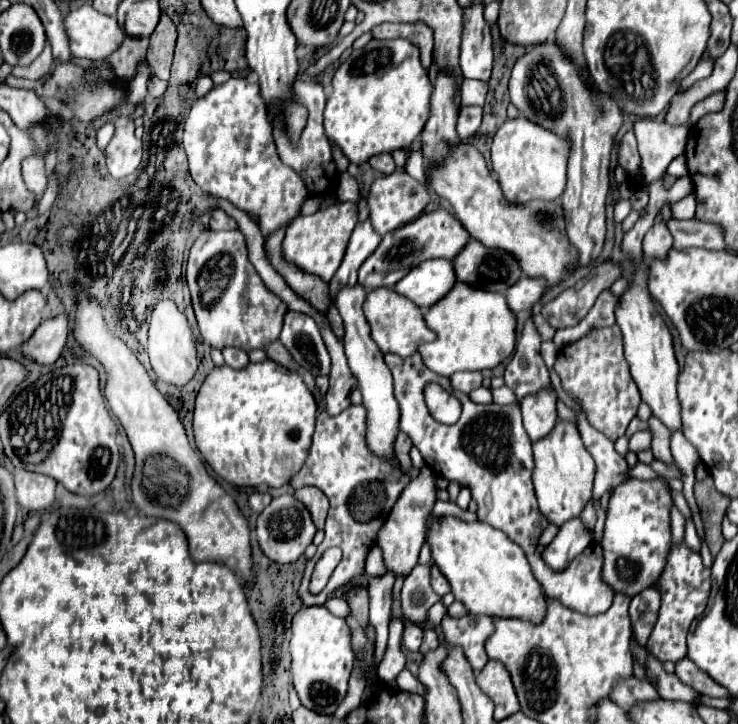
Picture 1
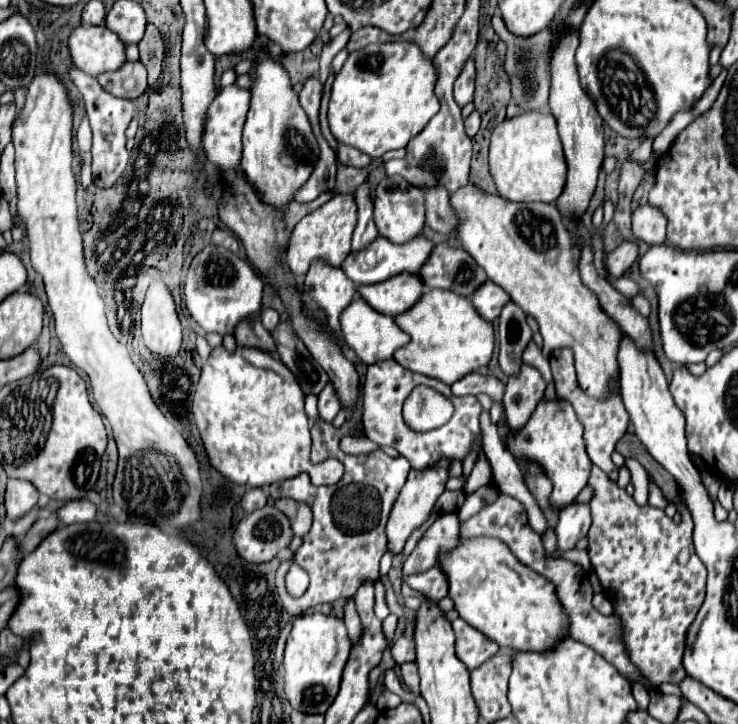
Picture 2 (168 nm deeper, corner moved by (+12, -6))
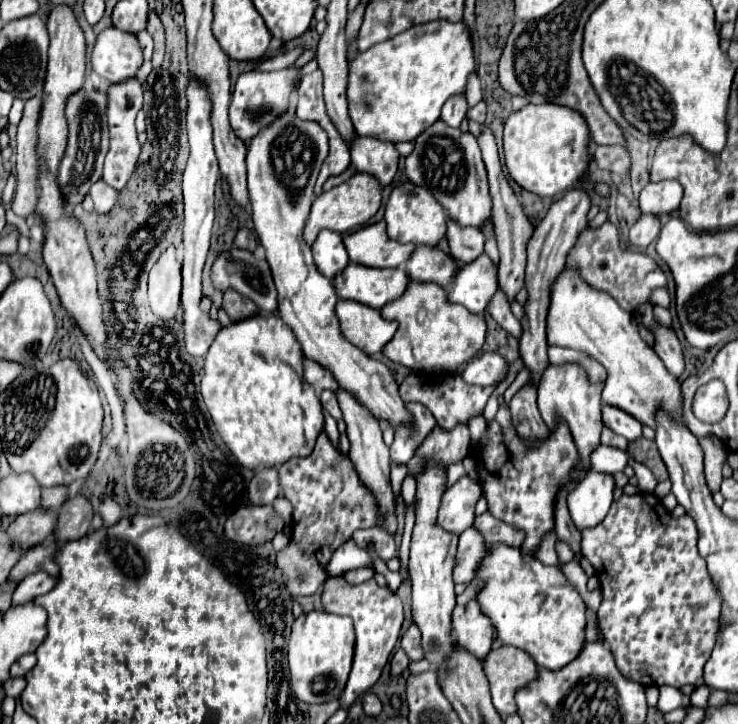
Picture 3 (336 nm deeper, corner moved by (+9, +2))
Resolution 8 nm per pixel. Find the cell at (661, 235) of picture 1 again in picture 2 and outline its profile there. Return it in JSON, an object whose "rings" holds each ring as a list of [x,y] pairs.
{"rings":[[[644,205],[632,213],[632,231],[640,243],[660,245],[666,241],[666,217],[658,209]]]}

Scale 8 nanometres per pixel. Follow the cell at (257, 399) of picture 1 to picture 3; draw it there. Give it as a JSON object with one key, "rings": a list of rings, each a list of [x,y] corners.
{"rings":[[[277,315],[251,317],[251,321],[233,321],[217,333],[209,353],[205,355],[205,375],[201,381],[201,395],[213,417],[213,423],[237,457],[247,469],[279,467],[293,457],[307,457],[315,447],[317,435],[323,431],[323,407],[315,389],[303,381],[303,353],[291,329]]]}

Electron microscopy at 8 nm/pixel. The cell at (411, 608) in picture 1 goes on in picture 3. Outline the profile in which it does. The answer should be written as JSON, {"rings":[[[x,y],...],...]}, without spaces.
{"rings":[[[463,475],[445,491],[437,523],[451,533],[463,533],[471,527],[471,521],[475,521],[475,505],[479,497],[481,485],[469,475]]]}

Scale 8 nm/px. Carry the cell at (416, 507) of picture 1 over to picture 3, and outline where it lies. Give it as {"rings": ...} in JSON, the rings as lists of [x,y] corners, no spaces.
{"rings":[[[435,425],[435,429],[425,437],[423,445],[419,445],[415,457],[407,463],[409,475],[415,477],[419,469],[425,467],[427,459],[437,463],[441,461],[441,465],[451,465],[465,459],[469,453],[469,443],[471,443],[471,435],[467,425],[457,425],[455,429],[451,429],[451,433]]]}

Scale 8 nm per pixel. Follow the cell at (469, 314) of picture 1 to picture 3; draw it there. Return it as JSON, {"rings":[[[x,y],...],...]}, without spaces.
{"rings":[[[411,281],[407,285],[407,293],[387,303],[381,309],[381,315],[385,319],[399,323],[397,333],[385,345],[385,349],[381,349],[381,353],[393,363],[399,363],[419,373],[435,373],[435,375],[451,373],[459,365],[467,363],[483,347],[485,341],[487,325],[483,315],[475,315],[463,309],[463,305],[449,303],[447,291],[441,289],[439,285]]]}

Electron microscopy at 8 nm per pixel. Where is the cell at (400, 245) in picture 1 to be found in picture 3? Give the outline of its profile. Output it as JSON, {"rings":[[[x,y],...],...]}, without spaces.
{"rings":[[[385,221],[367,225],[353,233],[345,233],[343,243],[349,261],[363,263],[367,267],[401,267],[415,249],[415,245],[391,241],[385,231]]]}

